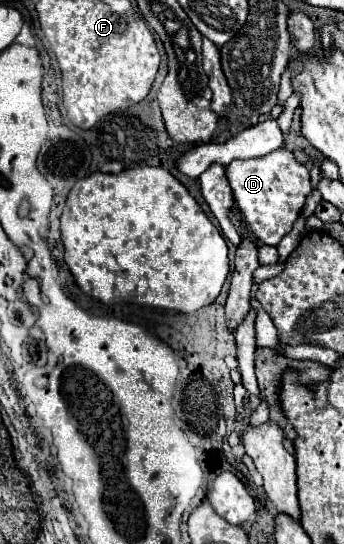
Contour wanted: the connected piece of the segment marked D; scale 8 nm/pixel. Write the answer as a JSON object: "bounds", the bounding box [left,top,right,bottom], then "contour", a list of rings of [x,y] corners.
{"bounds":[226,149,312,247],"contour":[[[276,149],[254,159],[236,159],[226,167],[226,179],[232,187],[232,195],[244,217],[246,229],[250,229],[260,243],[274,247],[292,229],[306,197],[312,191],[308,169],[300,165],[288,149]]]}

